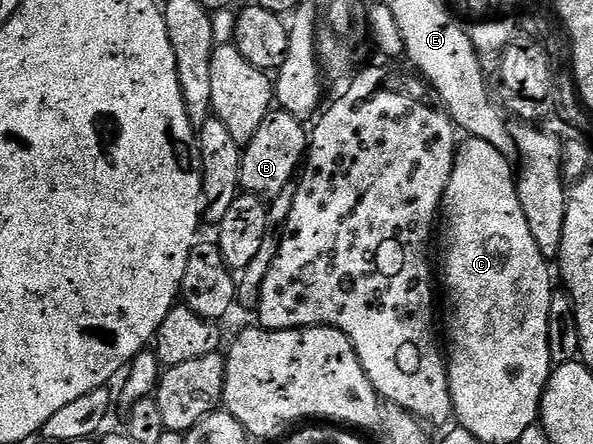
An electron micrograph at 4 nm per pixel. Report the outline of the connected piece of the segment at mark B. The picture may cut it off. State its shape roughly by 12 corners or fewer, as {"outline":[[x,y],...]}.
{"outline":[[270,110],[241,153],[248,195],[277,198],[309,147],[291,113]]}

